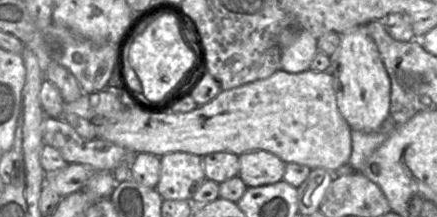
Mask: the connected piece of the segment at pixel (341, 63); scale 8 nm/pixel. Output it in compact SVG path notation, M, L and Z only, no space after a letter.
M354 28L341 34L339 48L330 58L329 72L334 78L336 101L341 115L351 130L363 132L377 130L390 114L391 82L375 42L362 28Z

